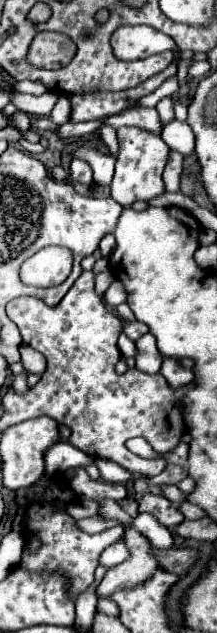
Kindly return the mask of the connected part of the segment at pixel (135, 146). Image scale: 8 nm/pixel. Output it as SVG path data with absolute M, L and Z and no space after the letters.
M120 127L117 130L118 157L116 157L116 173L114 181L110 185L110 195L114 201L118 201L122 207L130 207L140 197L148 199L148 173L150 165L158 165L160 173L168 161L168 145L162 141L160 135L150 133L135 127Z

